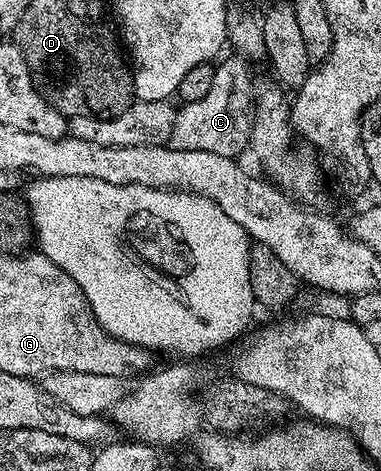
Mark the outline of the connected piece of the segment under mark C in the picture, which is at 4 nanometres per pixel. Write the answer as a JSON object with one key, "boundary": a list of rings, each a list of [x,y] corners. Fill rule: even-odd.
{"boundary":[[[233,58],[215,67],[212,78],[212,90],[200,102],[182,104],[177,109],[174,118],[174,132],[168,141],[169,147],[180,150],[208,150],[212,154],[224,154],[235,158],[241,157],[242,151],[250,148],[250,126],[252,123],[252,109],[256,103],[254,92],[254,76],[250,73],[251,65],[245,59]]]}

